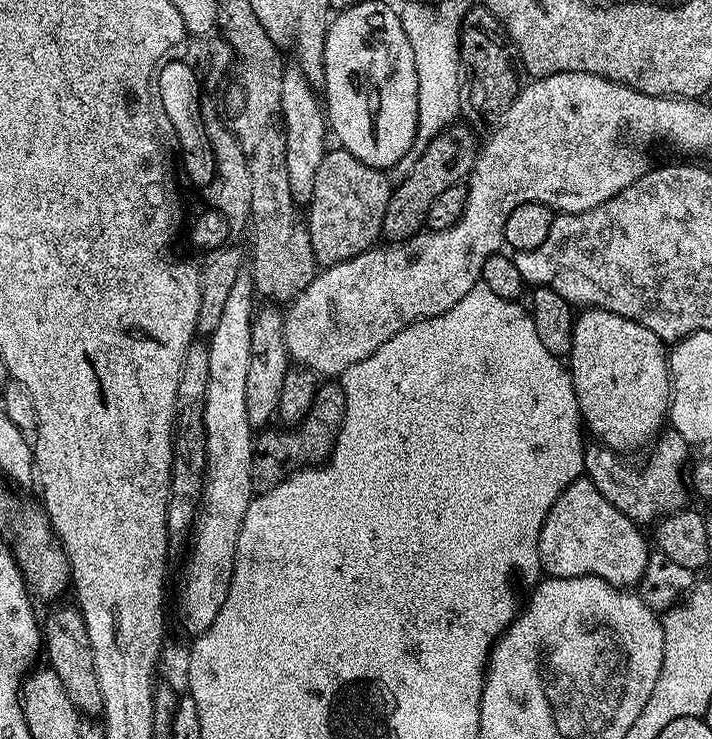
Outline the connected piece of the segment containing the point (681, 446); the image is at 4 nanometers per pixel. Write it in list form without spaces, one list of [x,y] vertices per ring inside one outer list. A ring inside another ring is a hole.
[[[671,426],[665,427],[654,443],[647,449],[648,461],[639,468],[631,464],[613,448],[605,448],[599,442],[592,442],[584,449],[584,476],[626,518],[641,526],[655,525],[665,516],[672,516],[685,507],[690,497],[690,488],[686,483],[686,465],[689,463],[690,445],[678,430]],[[684,463],[685,468],[684,468]]]

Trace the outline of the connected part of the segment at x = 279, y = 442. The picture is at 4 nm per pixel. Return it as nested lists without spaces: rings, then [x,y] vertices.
[[[321,383],[313,396],[309,412],[298,424],[279,426],[280,428],[272,426],[255,437],[252,445],[253,493],[269,492],[274,482],[293,476],[295,472],[301,472],[304,468],[314,468],[325,463],[336,445],[343,421],[344,392],[339,383]]]

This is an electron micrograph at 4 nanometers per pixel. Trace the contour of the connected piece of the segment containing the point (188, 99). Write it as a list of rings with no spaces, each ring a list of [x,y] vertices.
[[[169,59],[162,64],[156,74],[157,96],[162,102],[163,110],[170,119],[177,147],[182,150],[178,160],[182,162],[181,173],[190,180],[192,187],[211,187],[215,183],[216,168],[212,146],[206,136],[205,124],[202,118],[203,105],[200,102],[199,73],[191,63]]]

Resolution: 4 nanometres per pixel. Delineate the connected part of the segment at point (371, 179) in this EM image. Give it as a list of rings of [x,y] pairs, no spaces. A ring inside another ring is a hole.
[[[339,146],[325,151],[318,175],[314,178],[314,194],[306,205],[306,223],[310,246],[321,269],[332,268],[358,254],[367,252],[381,239],[382,218],[392,197],[393,184],[374,166],[366,166],[354,154]]]

